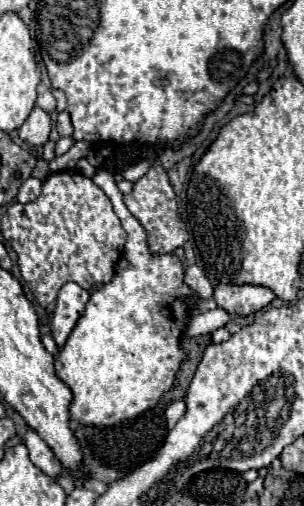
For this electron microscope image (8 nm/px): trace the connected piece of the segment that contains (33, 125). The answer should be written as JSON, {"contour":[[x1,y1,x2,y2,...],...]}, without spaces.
{"contour":[[34,107,30,117,24,121,24,125,18,129,18,135,22,141,26,141,28,145,44,145,48,141,48,135,50,135,50,129,52,129,52,119,50,115,40,109,40,107]]}

